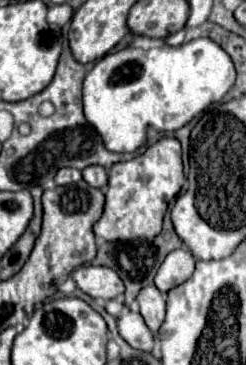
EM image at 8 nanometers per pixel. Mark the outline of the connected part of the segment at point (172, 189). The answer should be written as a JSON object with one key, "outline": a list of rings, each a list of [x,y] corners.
{"outline":[[[160,138],[144,154],[128,162],[114,164],[108,174],[104,214],[94,224],[94,234],[110,242],[154,238],[162,230],[162,218],[168,210],[168,200],[174,198],[184,184],[180,154],[180,142],[176,138]]]}

